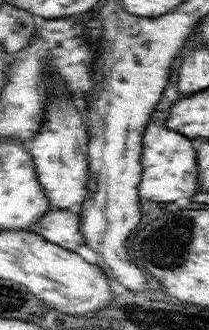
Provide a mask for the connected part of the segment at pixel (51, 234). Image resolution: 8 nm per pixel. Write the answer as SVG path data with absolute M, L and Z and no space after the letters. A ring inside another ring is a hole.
M69 209L46 211L32 228L48 242L71 251L78 251L78 244L84 243L80 230L80 214Z

